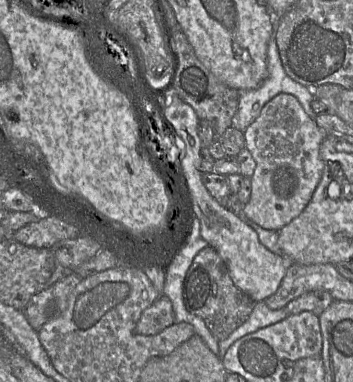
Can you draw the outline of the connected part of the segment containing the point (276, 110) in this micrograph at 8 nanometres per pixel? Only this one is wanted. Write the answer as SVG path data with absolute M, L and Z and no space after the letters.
M279 93L262 108L260 115L244 131L246 148L251 152L256 168L251 176L252 190L245 215L267 230L279 231L296 218L307 206L321 179L324 161L320 158L321 143L326 133L304 111L298 99L287 93Z

